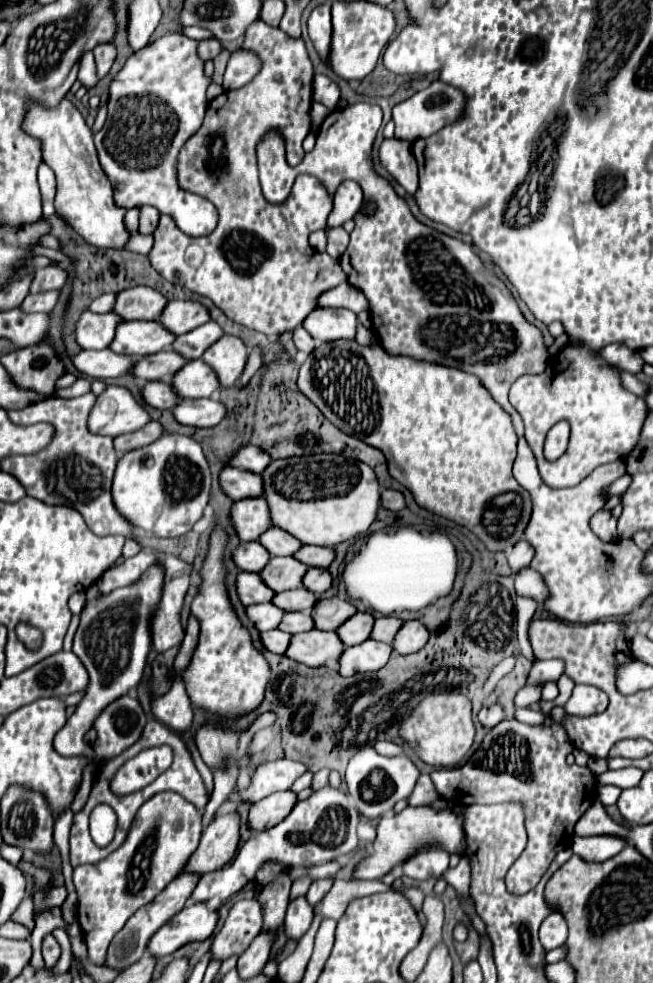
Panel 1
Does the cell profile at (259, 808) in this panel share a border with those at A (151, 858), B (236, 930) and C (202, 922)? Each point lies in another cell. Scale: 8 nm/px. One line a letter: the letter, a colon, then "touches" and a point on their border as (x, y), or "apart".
A: apart
B: apart
C: apart

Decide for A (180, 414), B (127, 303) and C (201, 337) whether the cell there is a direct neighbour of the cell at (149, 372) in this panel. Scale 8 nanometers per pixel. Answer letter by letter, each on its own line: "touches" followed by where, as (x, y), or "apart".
A: apart
B: apart
C: touches (179, 354)

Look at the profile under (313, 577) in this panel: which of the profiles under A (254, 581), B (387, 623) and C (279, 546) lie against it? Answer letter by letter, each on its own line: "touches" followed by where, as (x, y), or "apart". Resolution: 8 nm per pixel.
A: apart
B: apart
C: apart

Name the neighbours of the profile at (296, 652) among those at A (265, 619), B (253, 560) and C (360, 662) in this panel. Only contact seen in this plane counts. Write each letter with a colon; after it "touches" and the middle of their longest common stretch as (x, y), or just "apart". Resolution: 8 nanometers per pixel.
A: apart
B: apart
C: touches (339, 655)

